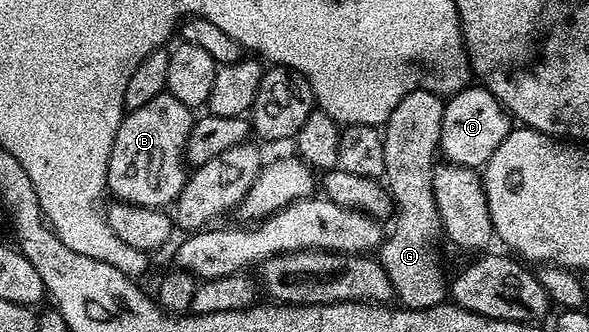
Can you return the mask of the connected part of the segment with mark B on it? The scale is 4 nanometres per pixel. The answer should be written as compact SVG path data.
M168 92L155 96L155 100L147 100L143 108L128 111L119 124L119 132L115 132L115 144L111 144L111 160L107 164L108 193L118 202L131 205L156 208L169 208L176 203L181 189L185 187L187 163L185 161L185 145L191 132L195 114L190 107L184 106L175 96Z

